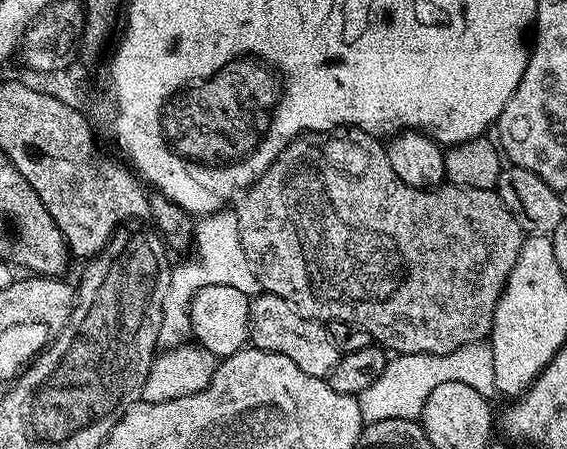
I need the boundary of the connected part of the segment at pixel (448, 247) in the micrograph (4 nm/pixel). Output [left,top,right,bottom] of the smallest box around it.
[236,127,524,355]

